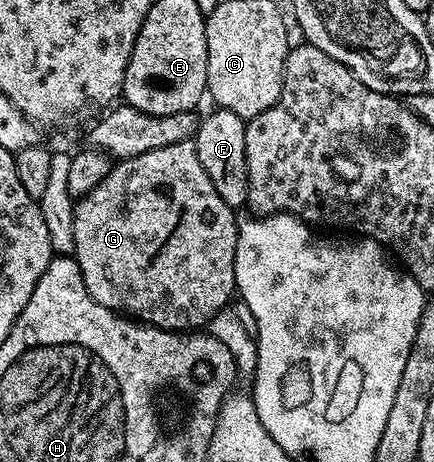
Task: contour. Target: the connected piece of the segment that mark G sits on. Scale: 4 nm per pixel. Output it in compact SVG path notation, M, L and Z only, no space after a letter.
M183 140L180 144L162 146L158 150L149 150L146 154L138 154L129 160L122 160L113 163L106 175L94 186L85 196L79 197L74 204L73 214L73 246L74 259L80 268L80 273L84 279L84 285L93 301L99 307L115 306L123 310L127 315L137 321L158 328L171 330L188 330L195 320L211 317L217 310L223 309L228 300L228 296L233 295L235 275L232 272L232 263L236 259L236 233L238 231L238 221L230 216L222 231L218 230L218 220L222 219L230 206L214 190L212 183L206 178L206 172L202 170L202 162L198 162L196 146L192 140Z

